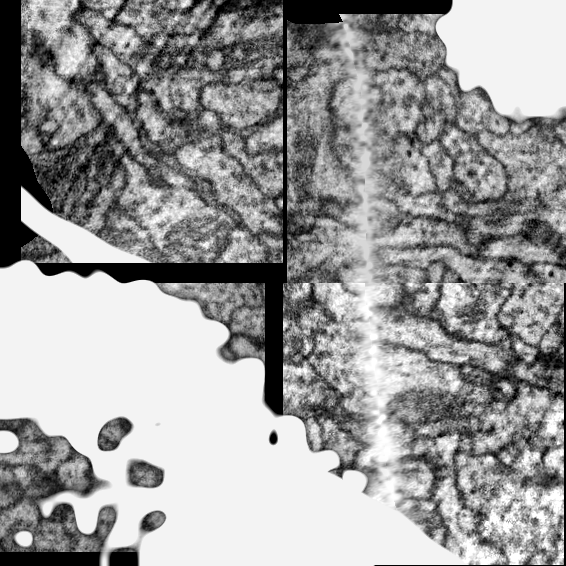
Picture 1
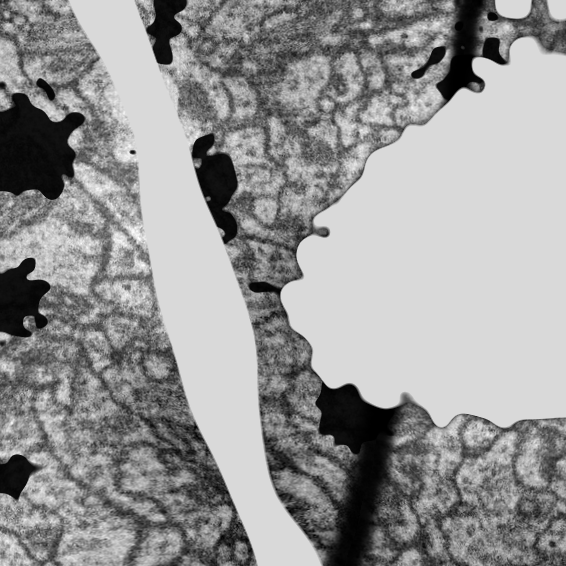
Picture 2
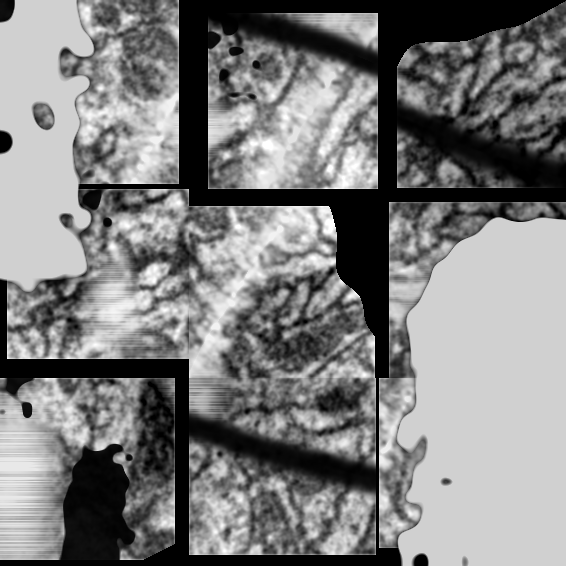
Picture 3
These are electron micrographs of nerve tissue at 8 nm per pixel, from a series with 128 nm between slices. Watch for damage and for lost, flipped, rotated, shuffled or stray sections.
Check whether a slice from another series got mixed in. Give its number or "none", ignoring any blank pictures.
none

